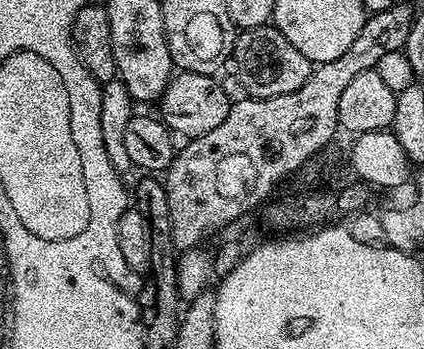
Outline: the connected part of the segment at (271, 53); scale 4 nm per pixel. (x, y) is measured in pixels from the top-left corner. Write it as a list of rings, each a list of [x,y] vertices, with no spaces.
[[[273,25],[247,27],[239,30],[234,37],[232,67],[238,70],[238,79],[247,96],[251,99],[281,97],[283,93],[296,93],[304,81],[308,81],[312,64],[280,29]]]

